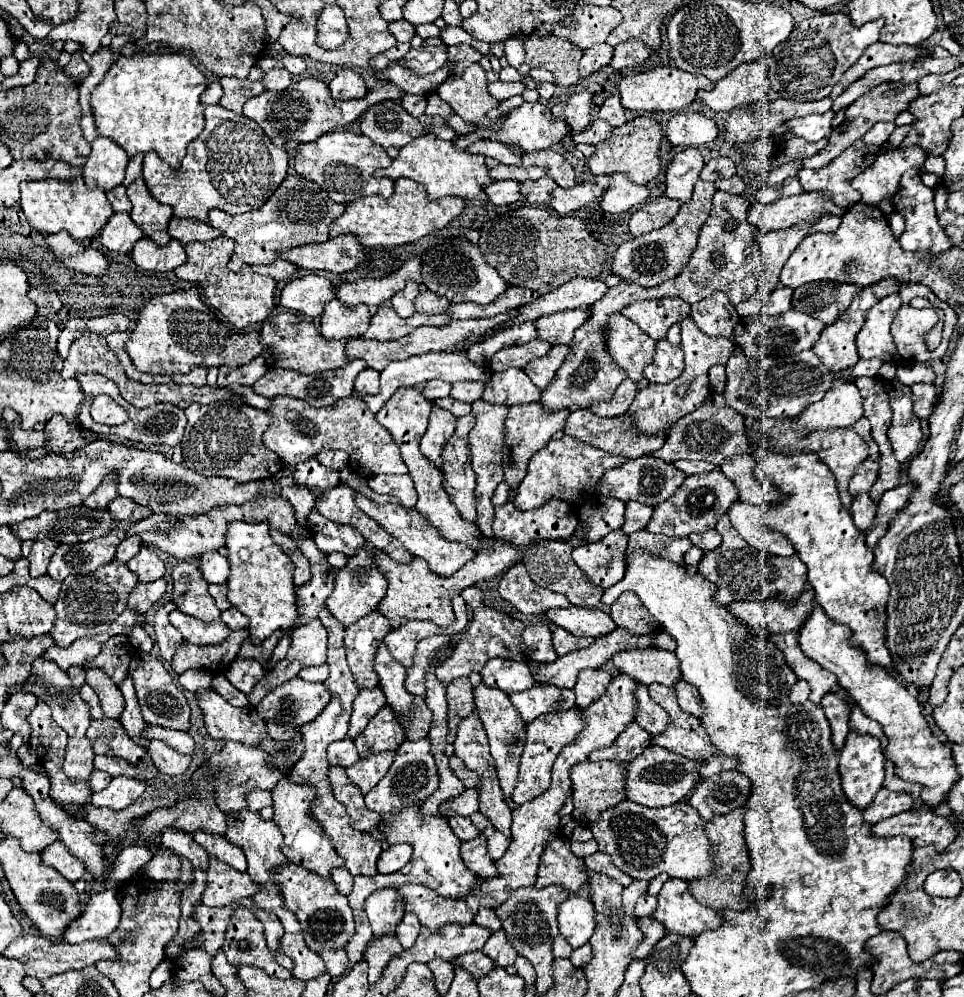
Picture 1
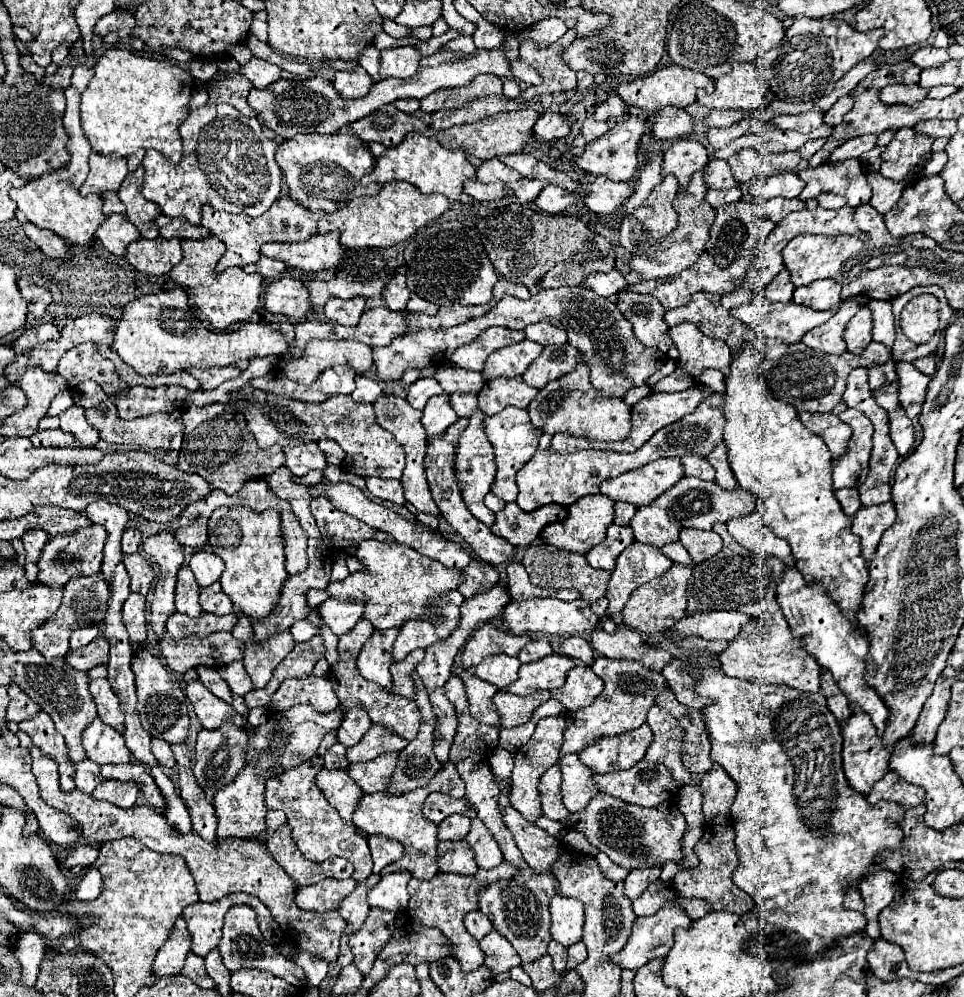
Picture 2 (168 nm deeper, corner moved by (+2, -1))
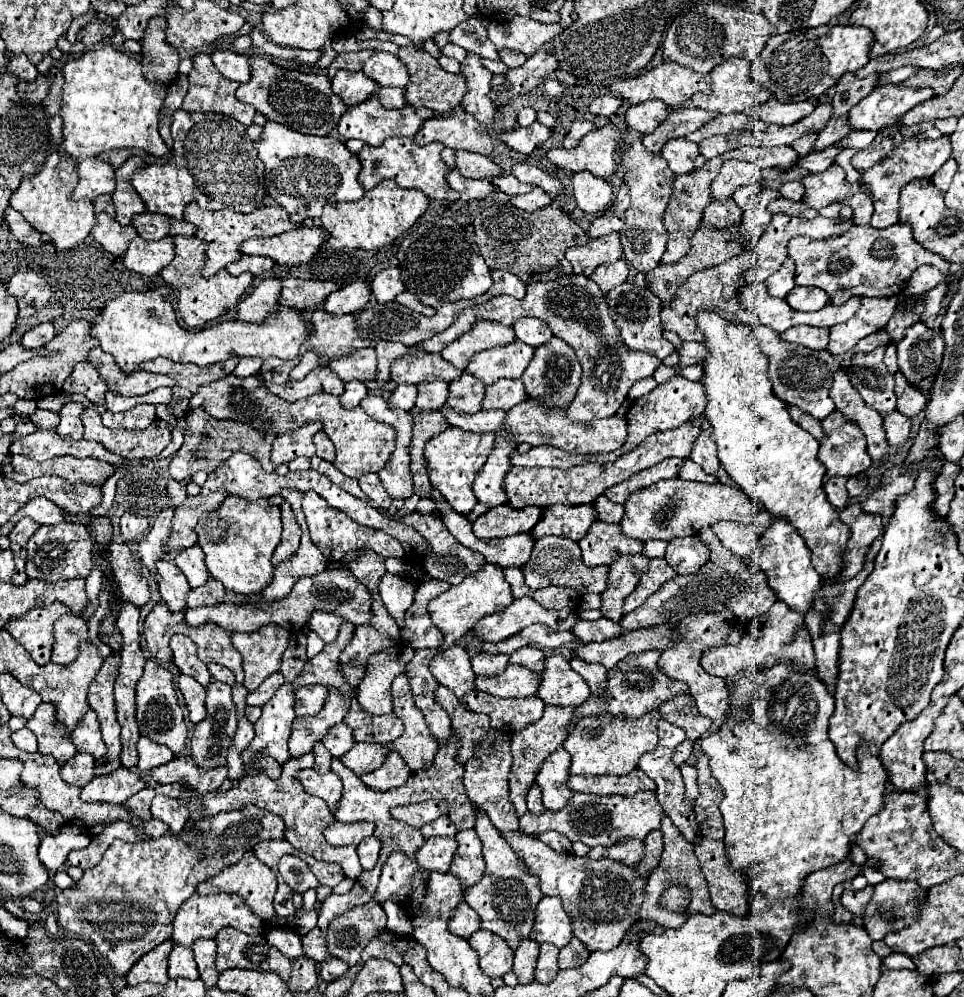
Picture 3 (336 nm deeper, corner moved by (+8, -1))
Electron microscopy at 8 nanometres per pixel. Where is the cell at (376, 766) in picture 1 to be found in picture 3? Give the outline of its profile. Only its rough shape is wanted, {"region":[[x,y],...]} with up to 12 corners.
{"region":[[392,751],[380,769],[360,775],[366,787],[388,791],[410,777],[400,753]]}

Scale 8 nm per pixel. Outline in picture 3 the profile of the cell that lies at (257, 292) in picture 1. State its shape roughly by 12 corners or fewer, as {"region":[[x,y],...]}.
{"region":[[174,237],[160,271],[178,289],[188,327],[234,311],[254,281],[220,271],[204,279],[206,243]]}

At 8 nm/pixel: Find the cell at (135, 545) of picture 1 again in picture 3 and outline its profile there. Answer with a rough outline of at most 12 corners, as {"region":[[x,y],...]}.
{"region":[[136,513],[120,519],[124,543],[138,539],[148,529],[148,521]]}

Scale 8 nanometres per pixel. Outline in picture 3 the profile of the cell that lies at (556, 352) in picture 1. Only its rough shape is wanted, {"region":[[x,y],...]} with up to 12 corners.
{"region":[[558,337],[536,347],[526,393],[568,407],[582,367]]}

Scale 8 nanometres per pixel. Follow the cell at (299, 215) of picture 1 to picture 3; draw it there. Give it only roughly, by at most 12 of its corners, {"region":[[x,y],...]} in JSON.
{"region":[[282,207],[248,215],[204,211],[184,219],[208,243],[204,277],[242,257],[240,243],[300,227]]}

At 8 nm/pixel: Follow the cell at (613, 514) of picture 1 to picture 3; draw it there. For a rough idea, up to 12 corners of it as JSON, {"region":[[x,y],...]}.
{"region":[[552,505],[532,529],[578,543],[594,521],[594,505]]}

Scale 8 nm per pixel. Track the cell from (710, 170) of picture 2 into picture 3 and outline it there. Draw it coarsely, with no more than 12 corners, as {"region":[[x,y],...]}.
{"region":[[726,161],[710,185],[730,199],[738,187],[762,181],[756,165]]}

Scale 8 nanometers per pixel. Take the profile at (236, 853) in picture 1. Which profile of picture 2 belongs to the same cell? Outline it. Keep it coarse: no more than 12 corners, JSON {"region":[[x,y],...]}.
{"region":[[172,747],[178,764],[178,787],[192,829],[216,841],[216,811],[198,787],[190,749]]}

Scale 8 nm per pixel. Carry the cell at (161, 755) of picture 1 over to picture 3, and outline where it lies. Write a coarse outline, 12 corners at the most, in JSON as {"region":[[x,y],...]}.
{"region":[[142,737],[138,747],[138,769],[150,771],[170,763],[168,747]]}

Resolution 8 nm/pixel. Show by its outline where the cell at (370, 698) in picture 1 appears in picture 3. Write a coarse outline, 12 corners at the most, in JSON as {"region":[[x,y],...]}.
{"region":[[332,727],[322,743],[334,757],[354,747],[354,729]]}

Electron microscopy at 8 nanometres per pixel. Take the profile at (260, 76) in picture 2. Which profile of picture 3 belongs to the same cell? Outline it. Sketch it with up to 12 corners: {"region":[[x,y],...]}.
{"region":[[220,49],[210,57],[226,79],[248,83],[246,55]]}

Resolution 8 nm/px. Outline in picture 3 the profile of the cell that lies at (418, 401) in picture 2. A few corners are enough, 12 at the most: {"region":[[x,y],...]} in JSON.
{"region":[[398,385],[390,399],[390,407],[410,411],[414,407],[418,387]]}

